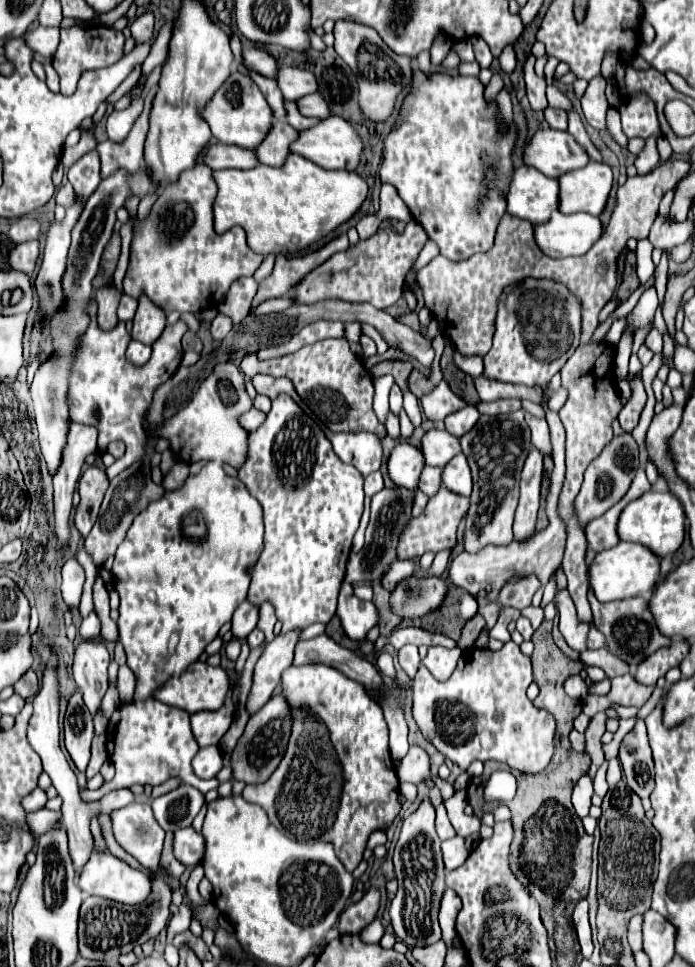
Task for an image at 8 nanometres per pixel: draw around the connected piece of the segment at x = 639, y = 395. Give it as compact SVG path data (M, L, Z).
M638 379L632 381L630 389L632 389L632 399L626 403L626 407L618 415L618 421L620 421L622 429L628 431L628 433L638 425L640 413L642 413L644 405L646 405L646 391L644 391L642 381L638 381Z

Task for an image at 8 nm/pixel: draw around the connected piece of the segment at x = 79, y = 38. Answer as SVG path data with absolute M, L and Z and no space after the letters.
M92 25L92 27L68 27L60 29L60 45L58 51L52 57L52 65L56 73L60 75L60 93L72 95L76 91L80 75L87 70L108 67L116 63L122 57L124 47L124 35L120 31L114 31L104 25Z

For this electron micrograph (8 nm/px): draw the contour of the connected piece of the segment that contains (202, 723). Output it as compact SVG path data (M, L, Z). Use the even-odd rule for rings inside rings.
M234 681L230 683L226 701L218 711L198 711L198 713L190 715L192 733L200 747L218 745L220 739L224 737L224 733L228 731L228 727L234 719L234 713L236 713L236 705L232 701L232 689L234 689Z

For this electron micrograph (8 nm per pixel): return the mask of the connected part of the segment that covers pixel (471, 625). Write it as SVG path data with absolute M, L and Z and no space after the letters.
M478 613L474 619L466 621L466 625L464 625L464 629L462 629L462 635L460 635L460 641L458 641L458 647L460 647L460 649L472 647L484 627L486 627L486 623L484 623L484 617L482 617L480 613Z

